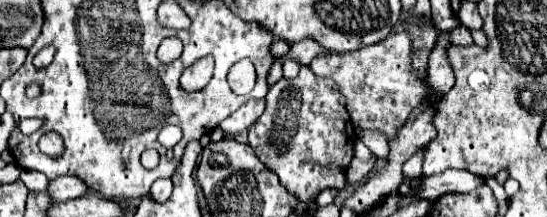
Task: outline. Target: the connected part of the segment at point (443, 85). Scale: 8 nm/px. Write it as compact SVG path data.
M439 34L437 46L433 48L433 52L429 56L429 78L427 80L435 94L443 94L443 92L451 90L451 86L455 84L455 76L453 76L453 70L447 62L447 54L445 54L447 46L449 46L447 34Z

